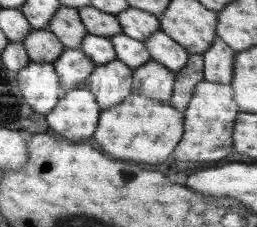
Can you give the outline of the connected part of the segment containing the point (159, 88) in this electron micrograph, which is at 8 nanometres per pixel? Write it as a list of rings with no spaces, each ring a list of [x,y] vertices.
[[[149,60],[134,69],[133,93],[167,103],[172,96],[176,73]]]

